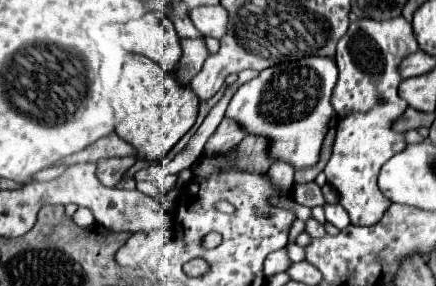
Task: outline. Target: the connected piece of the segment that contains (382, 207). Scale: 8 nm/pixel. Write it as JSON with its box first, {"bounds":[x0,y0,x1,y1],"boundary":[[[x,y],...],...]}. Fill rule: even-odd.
{"bounds":[323,16,419,226],"boundary":[[[403,16],[393,20],[359,18],[351,22],[347,34],[337,44],[339,80],[331,100],[337,112],[337,138],[323,172],[327,182],[339,192],[341,206],[349,212],[351,224],[355,226],[379,222],[391,204],[377,186],[377,174],[391,156],[407,146],[403,136],[391,130],[395,118],[407,108],[407,102],[397,94],[401,82],[397,66],[405,56],[417,50],[419,46],[411,24],[403,20]]]}

